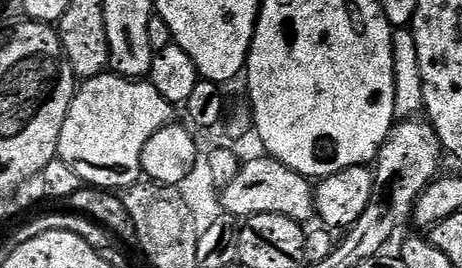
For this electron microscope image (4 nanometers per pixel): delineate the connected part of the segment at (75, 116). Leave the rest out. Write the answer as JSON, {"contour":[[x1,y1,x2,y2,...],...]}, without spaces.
{"contour":[[113,71,83,80,68,107,64,127,60,127,57,160,68,163,68,167,76,171,83,183,95,189,121,191,130,185,137,185,140,181,144,143,148,143,156,131,171,124,175,120,174,113,175,106,166,101,164,95,160,95,160,91,150,85,149,80,119,77]]}

